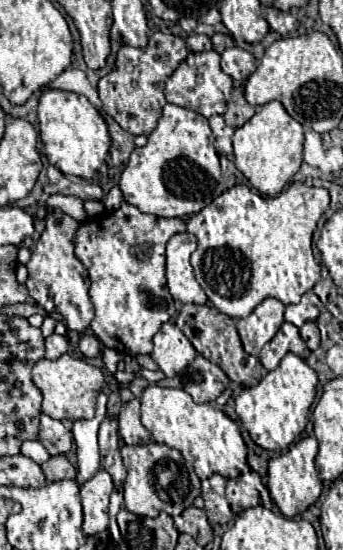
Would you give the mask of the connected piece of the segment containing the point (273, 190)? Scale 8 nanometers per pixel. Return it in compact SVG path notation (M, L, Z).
M281 102L257 108L255 116L233 134L233 156L237 170L265 196L277 196L303 162L303 126L293 120Z

